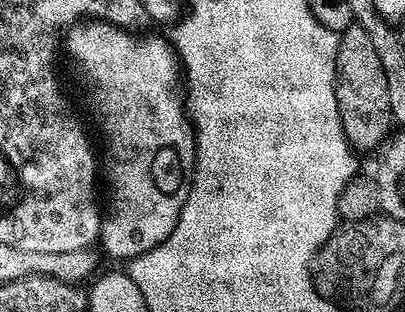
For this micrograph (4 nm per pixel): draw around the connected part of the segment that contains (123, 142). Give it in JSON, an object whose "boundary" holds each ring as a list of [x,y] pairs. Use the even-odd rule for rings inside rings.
{"boundary":[[[83,20],[78,24],[72,25],[70,29],[66,31],[65,34],[65,42],[67,38],[67,50],[71,53],[71,58],[76,62],[77,65],[83,69],[83,74],[85,77],[91,81],[91,106],[95,109],[95,118],[99,121],[99,130],[103,133],[103,142],[107,145],[107,159],[102,159],[101,166],[107,169],[107,186],[111,189],[111,199],[108,200],[107,206],[105,202],[105,217],[101,222],[101,229],[99,231],[99,242],[101,243],[101,247],[103,246],[103,250],[107,254],[112,254],[115,258],[124,258],[124,260],[130,260],[132,258],[137,257],[138,254],[144,254],[146,250],[151,250],[155,246],[159,246],[166,240],[168,236],[173,232],[173,228],[177,224],[177,220],[179,219],[179,213],[181,212],[181,208],[185,204],[185,200],[189,196],[189,192],[191,191],[191,180],[195,172],[195,132],[191,124],[191,120],[188,114],[188,111],[185,109],[185,86],[181,81],[181,63],[173,49],[172,43],[168,41],[166,37],[163,38],[154,38],[151,34],[135,34],[139,32],[132,32],[130,29],[121,27],[121,26],[112,26],[109,22],[104,22],[102,20]]]}

